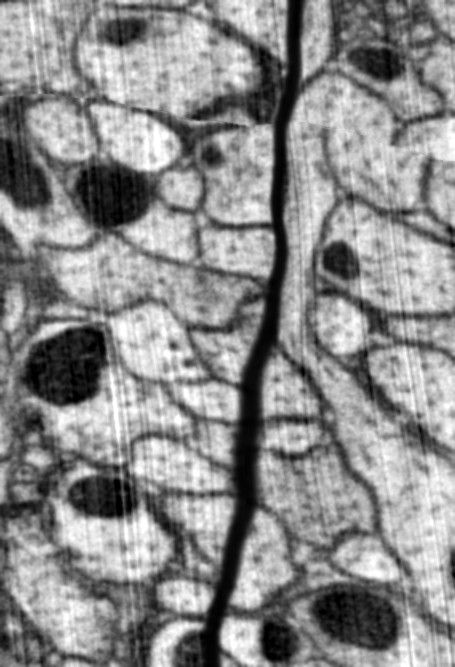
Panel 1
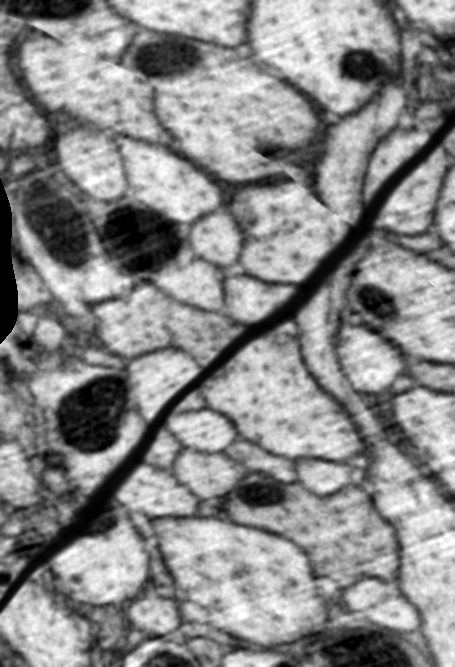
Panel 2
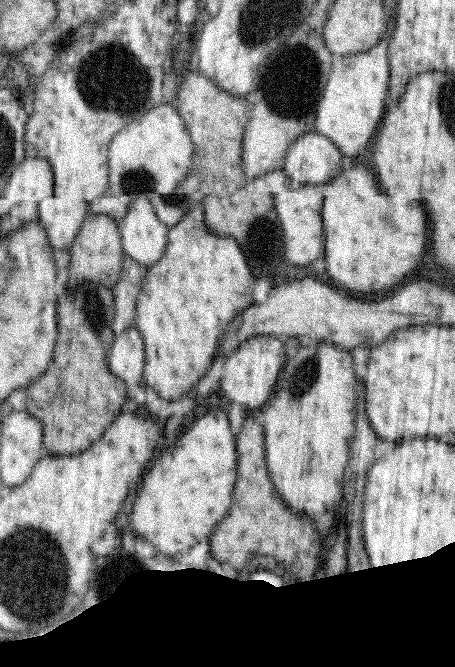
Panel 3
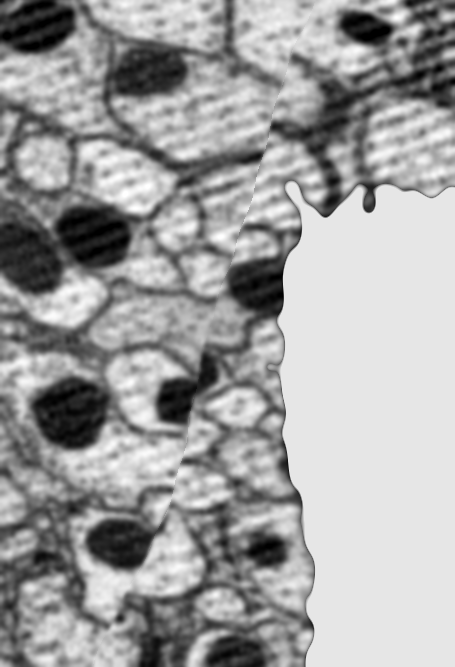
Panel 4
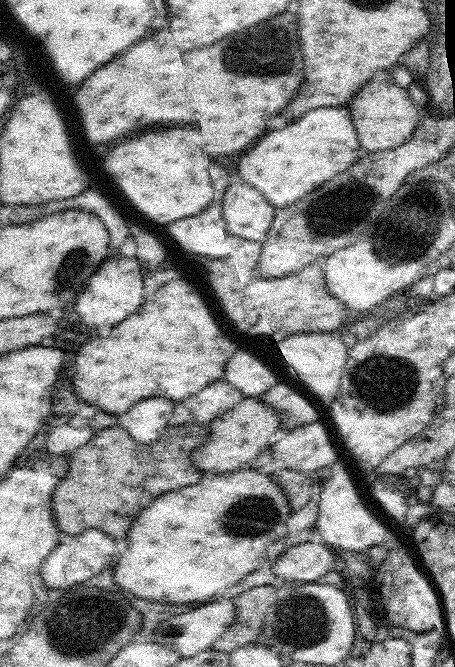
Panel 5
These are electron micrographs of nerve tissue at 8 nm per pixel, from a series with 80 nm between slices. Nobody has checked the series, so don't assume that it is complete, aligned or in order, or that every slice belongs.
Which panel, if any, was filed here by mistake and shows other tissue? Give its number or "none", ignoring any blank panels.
none

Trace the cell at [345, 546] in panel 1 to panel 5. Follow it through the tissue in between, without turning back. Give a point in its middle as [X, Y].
[90, 554]

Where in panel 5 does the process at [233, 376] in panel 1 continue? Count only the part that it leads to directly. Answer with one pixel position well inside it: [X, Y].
[179, 342]

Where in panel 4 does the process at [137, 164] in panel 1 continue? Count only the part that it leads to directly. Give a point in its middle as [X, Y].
[131, 182]

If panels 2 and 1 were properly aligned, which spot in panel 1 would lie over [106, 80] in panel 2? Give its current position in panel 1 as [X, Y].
[30, 36]

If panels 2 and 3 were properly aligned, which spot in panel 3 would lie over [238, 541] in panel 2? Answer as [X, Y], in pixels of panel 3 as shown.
[40, 297]

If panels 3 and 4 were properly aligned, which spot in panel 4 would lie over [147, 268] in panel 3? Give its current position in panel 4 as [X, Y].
[267, 408]

